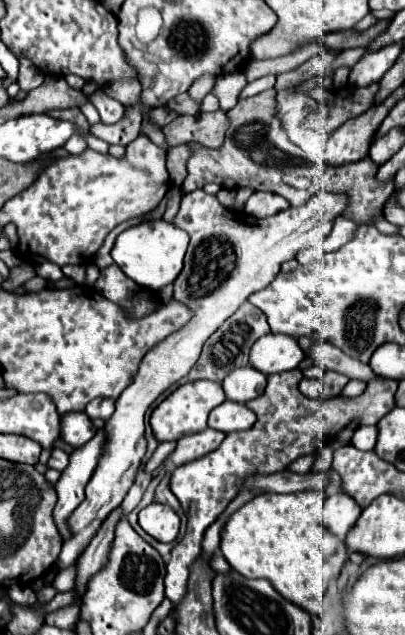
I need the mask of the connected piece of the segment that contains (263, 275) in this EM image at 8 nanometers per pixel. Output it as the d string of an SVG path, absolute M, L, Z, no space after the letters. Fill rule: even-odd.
M195 190L185 194L181 208L173 218L173 224L191 236L185 266L175 286L175 298L185 302L195 316L177 332L169 334L163 342L151 348L141 364L133 382L121 392L115 402L115 412L105 420L105 452L101 454L95 474L85 488L85 500L69 518L69 528L73 536L63 542L63 550L57 560L57 568L63 570L77 562L93 534L97 534L101 522L115 510L125 494L129 492L135 476L141 468L141 460L147 452L145 440L145 412L155 402L155 398L165 392L171 384L179 382L189 374L197 362L205 340L257 290L263 290L277 274L283 262L293 260L295 254L309 246L321 246L333 228L333 220L339 218L349 206L349 196L317 192L299 208L287 208L271 218L253 218L245 212L227 210L215 196Z

